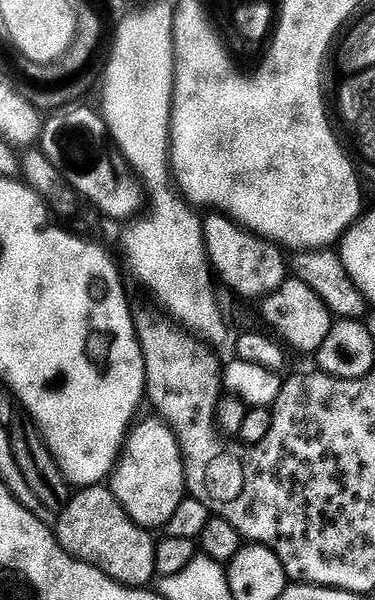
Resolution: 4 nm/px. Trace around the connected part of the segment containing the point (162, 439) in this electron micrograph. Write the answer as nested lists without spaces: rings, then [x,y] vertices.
[[[143,419],[130,430],[125,440],[111,476],[111,490],[134,523],[146,529],[161,529],[171,521],[180,503],[187,498],[185,458],[176,432],[165,419]]]

